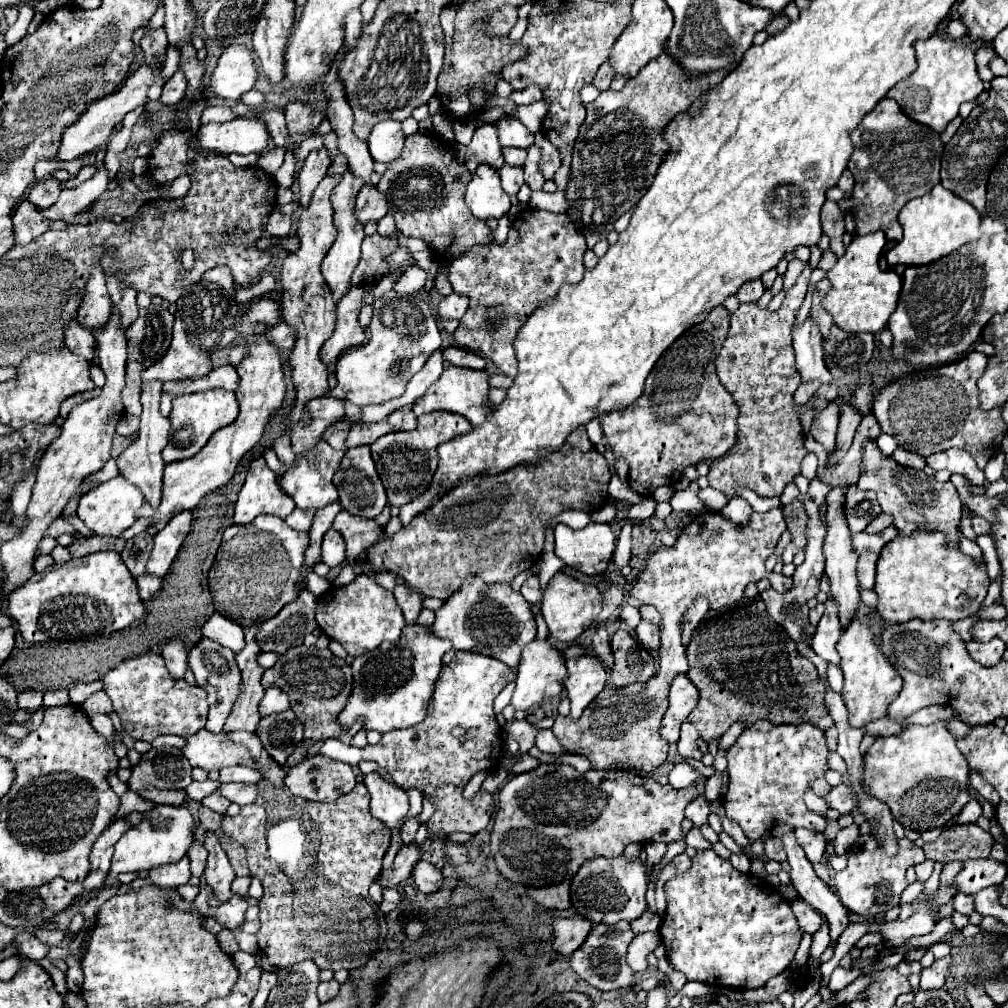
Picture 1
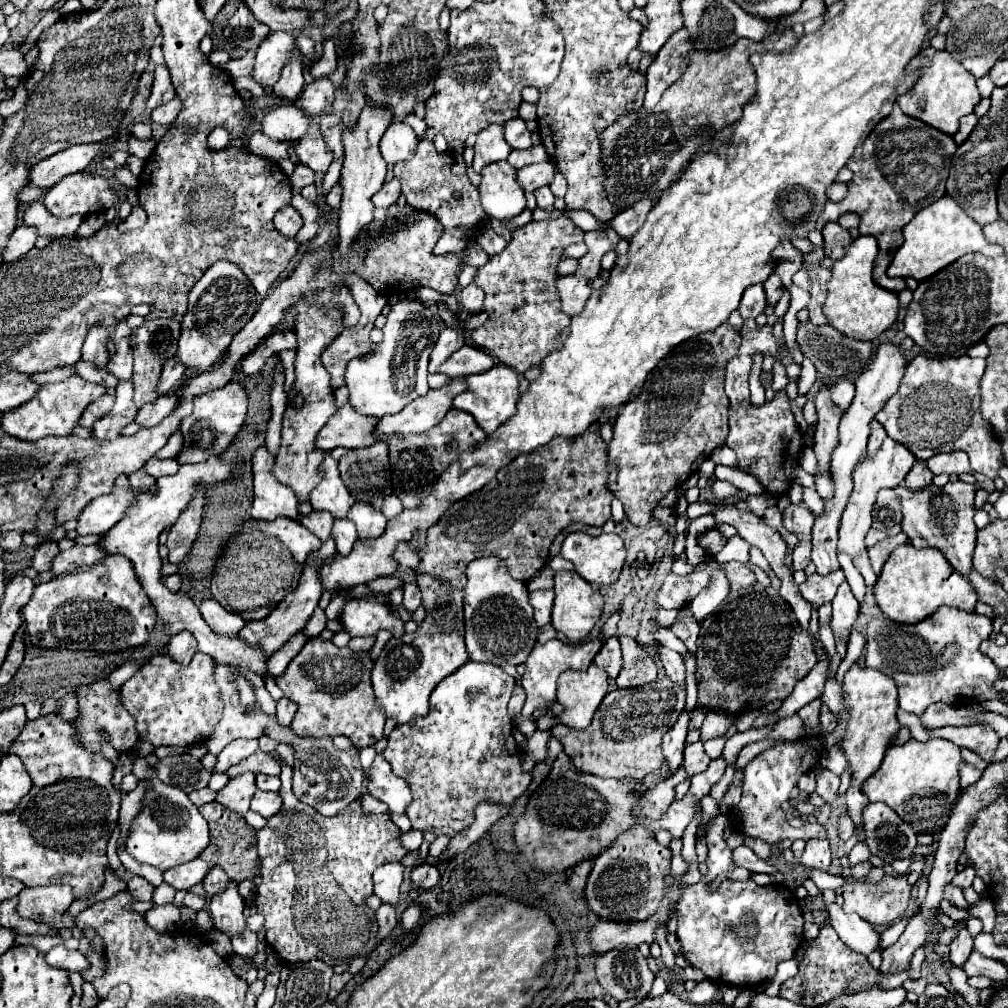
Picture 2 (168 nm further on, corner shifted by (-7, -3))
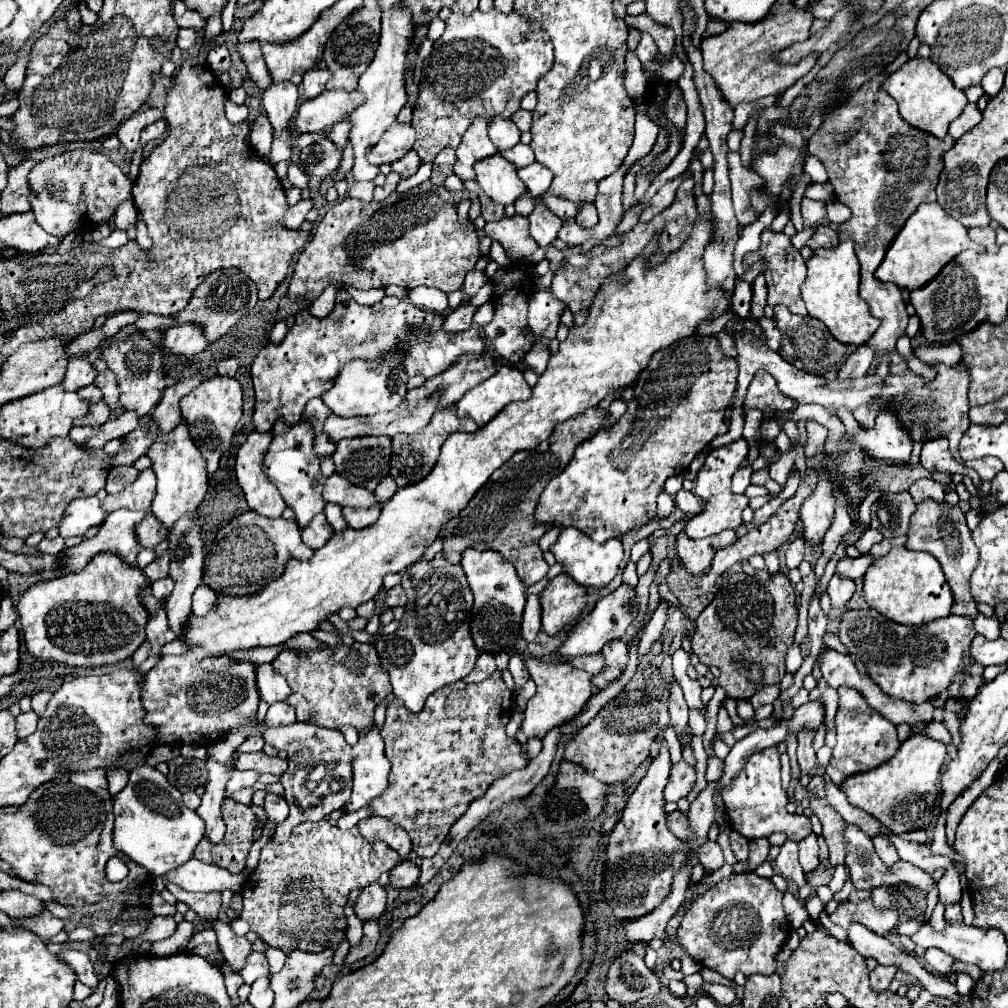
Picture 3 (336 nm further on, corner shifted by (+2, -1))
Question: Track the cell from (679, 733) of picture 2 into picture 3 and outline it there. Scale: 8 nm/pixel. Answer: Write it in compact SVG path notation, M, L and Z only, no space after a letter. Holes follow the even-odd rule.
M663 741L659 757L653 759L647 775L629 797L619 823L609 835L603 893L617 919L639 919L657 909L669 895L677 869L681 869L687 861L689 845L675 837L667 827L667 811L663 807L663 789L669 777L667 769L671 769L671 763L667 743Z

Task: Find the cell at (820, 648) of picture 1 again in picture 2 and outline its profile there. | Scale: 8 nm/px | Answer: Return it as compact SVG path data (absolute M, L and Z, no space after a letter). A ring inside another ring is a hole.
M846 581L838 587L836 597L832 599L832 607L834 607L834 613L832 613L830 629L832 629L836 639L848 641L852 625L854 625L854 621L858 617L858 601L852 595L850 585Z

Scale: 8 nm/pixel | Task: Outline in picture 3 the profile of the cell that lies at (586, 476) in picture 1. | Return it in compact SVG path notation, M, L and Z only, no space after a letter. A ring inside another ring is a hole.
M599 407L587 409L585 413L559 423L553 435L541 441L535 449L519 451L503 467L499 467L485 483L485 487L481 487L479 493L471 499L467 509L463 509L459 517L453 517L441 529L441 537L445 541L443 553L447 555L447 559L451 563L459 563L461 553L469 547L479 551L493 549L499 551L503 559L517 569L517 575L525 585L533 585L541 581L549 565L545 563L543 551L537 545L541 535L547 531L547 527L537 525L533 517L539 495L543 493L549 479L553 479L563 467L567 467L567 463L573 459L575 447L607 425L605 419L611 419L607 409L599 409Z

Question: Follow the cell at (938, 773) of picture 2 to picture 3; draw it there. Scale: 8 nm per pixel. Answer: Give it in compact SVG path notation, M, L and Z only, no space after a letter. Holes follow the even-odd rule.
M911 735L907 741L901 743L899 751L891 761L867 773L847 777L841 783L841 791L847 795L847 801L851 805L873 815L895 835L915 829L927 829L935 817L935 803L941 791L939 779L945 757L947 751L941 741L929 739L927 735Z

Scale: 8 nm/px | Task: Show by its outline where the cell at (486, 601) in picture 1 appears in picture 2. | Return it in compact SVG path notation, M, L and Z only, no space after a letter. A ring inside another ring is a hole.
M496 557L476 559L468 565L468 585L464 589L464 641L468 659L492 665L526 663L536 645L538 625L528 603L528 587L504 571L504 561Z

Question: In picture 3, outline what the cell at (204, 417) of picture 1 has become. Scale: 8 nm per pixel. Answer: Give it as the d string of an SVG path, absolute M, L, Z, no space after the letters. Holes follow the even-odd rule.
M211 377L195 387L189 395L181 399L181 413L187 421L189 433L197 449L207 461L207 473L213 475L219 467L221 455L231 447L235 425L243 413L243 399L241 399L241 385L233 377Z

